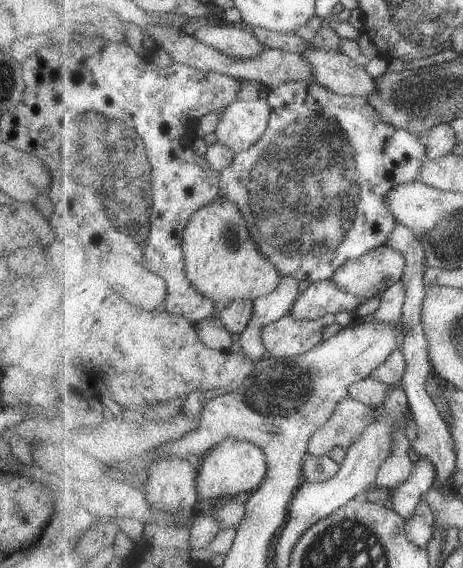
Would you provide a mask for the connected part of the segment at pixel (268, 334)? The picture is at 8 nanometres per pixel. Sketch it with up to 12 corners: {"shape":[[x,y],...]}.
{"shape":[[290,313],[263,329],[269,354],[294,357],[324,341],[324,324]]}

